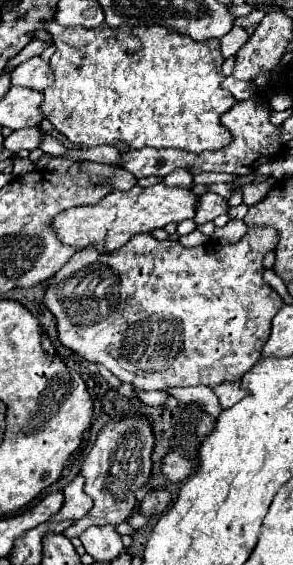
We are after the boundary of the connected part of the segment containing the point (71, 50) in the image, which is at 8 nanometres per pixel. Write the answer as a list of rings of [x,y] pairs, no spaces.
[[[53,18],[45,28],[53,36],[55,54],[51,56],[51,68],[55,82],[43,92],[43,116],[69,138],[77,148],[91,148],[97,144],[125,142],[131,150],[143,146],[153,148],[181,148],[193,154],[205,150],[219,150],[231,142],[231,134],[221,126],[221,114],[233,108],[235,98],[221,88],[225,76],[221,74],[221,50],[219,40],[195,42],[189,36],[177,34],[163,26],[119,26],[109,28],[101,24],[97,28],[73,26],[65,28]]]

